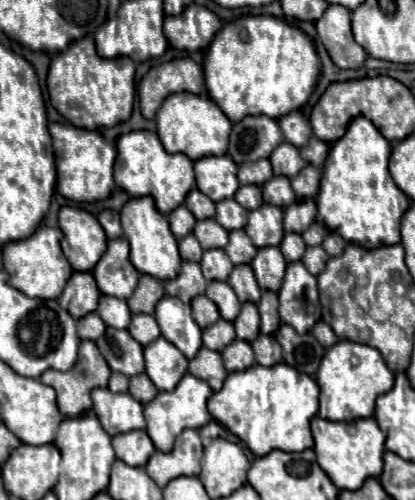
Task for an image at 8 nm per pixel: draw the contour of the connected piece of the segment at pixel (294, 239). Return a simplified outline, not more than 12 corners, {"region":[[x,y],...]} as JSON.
{"region":[[300,234],[280,244],[286,262],[298,262],[306,250]]}

